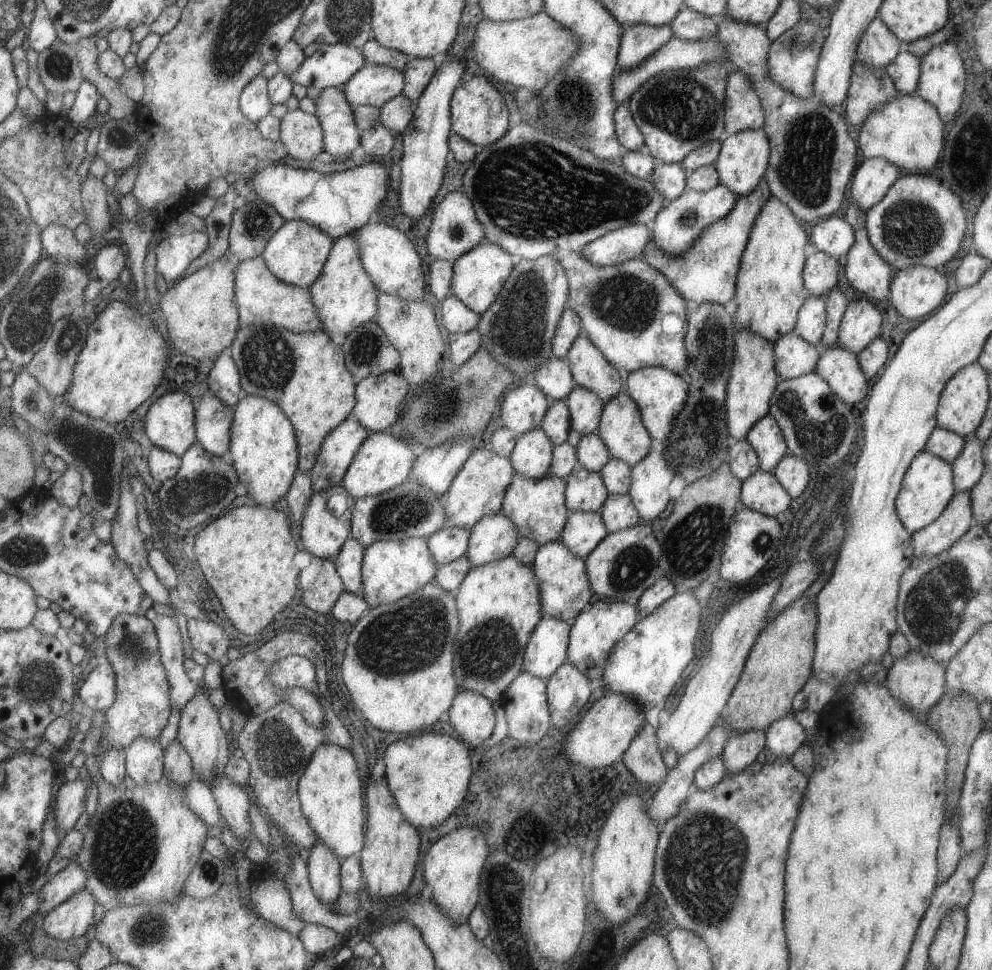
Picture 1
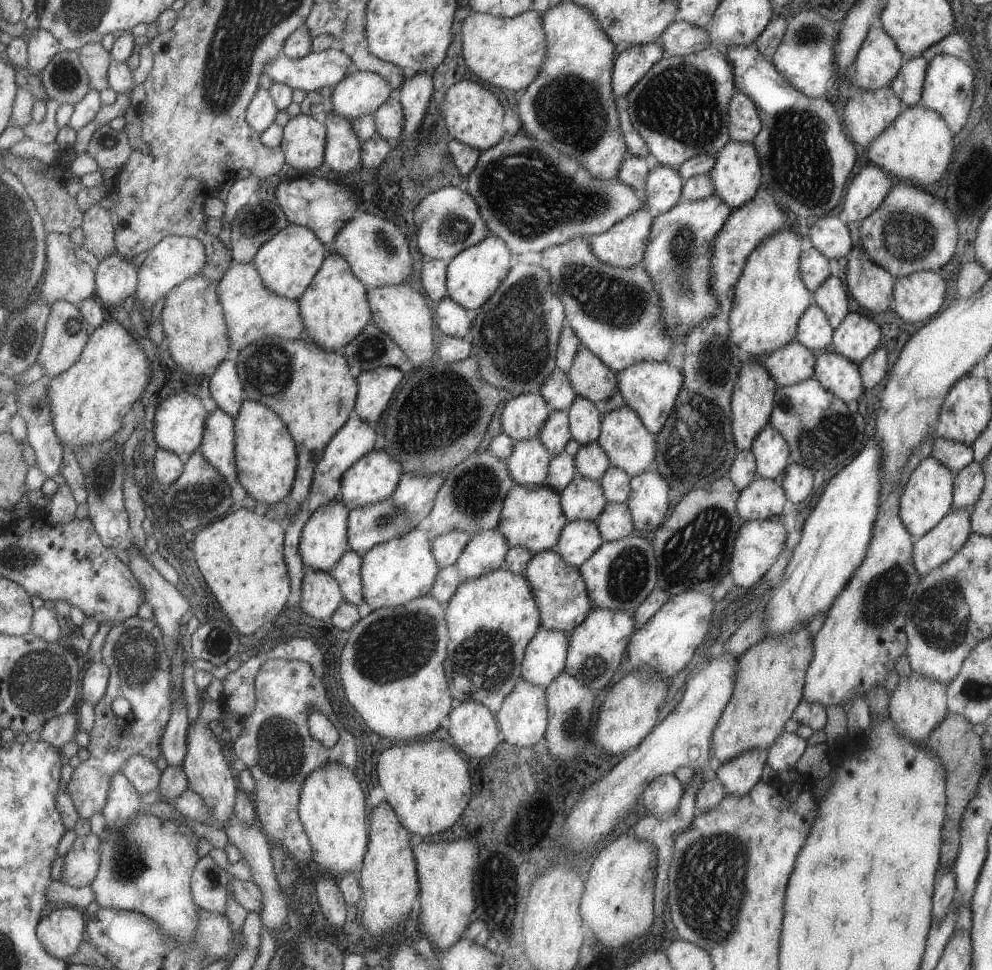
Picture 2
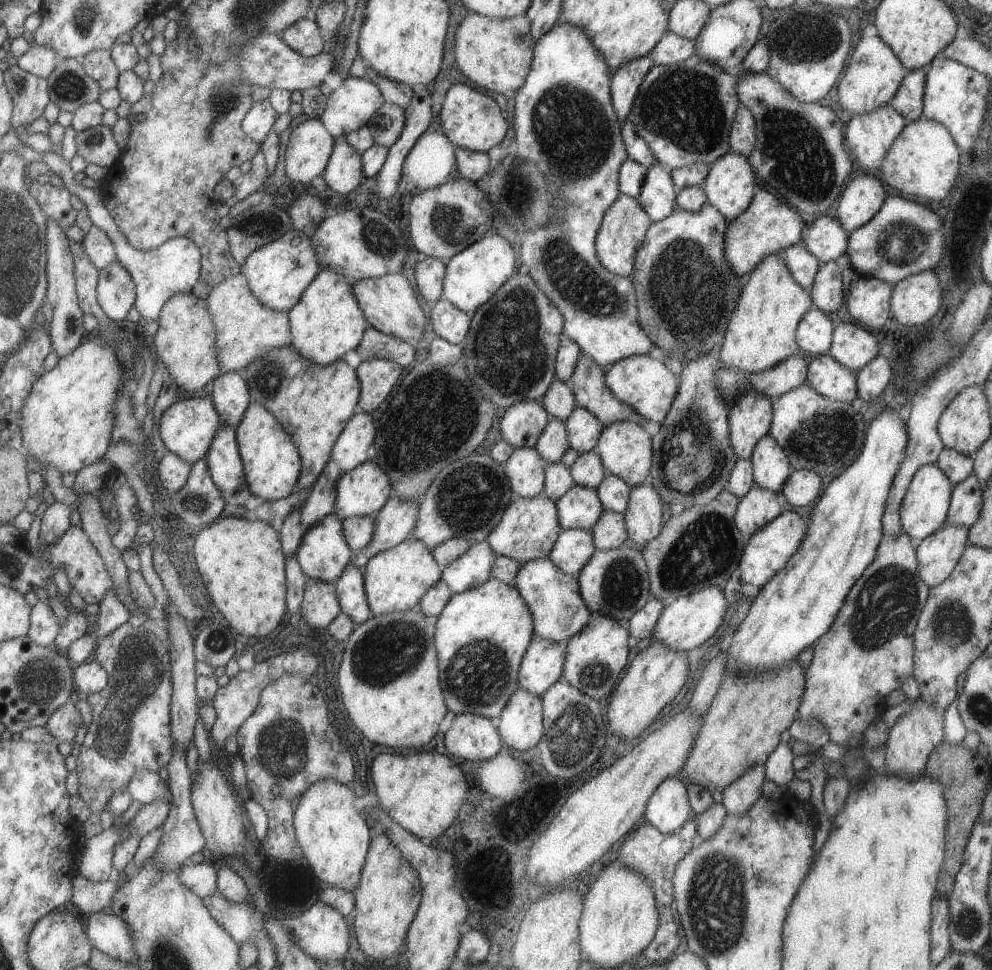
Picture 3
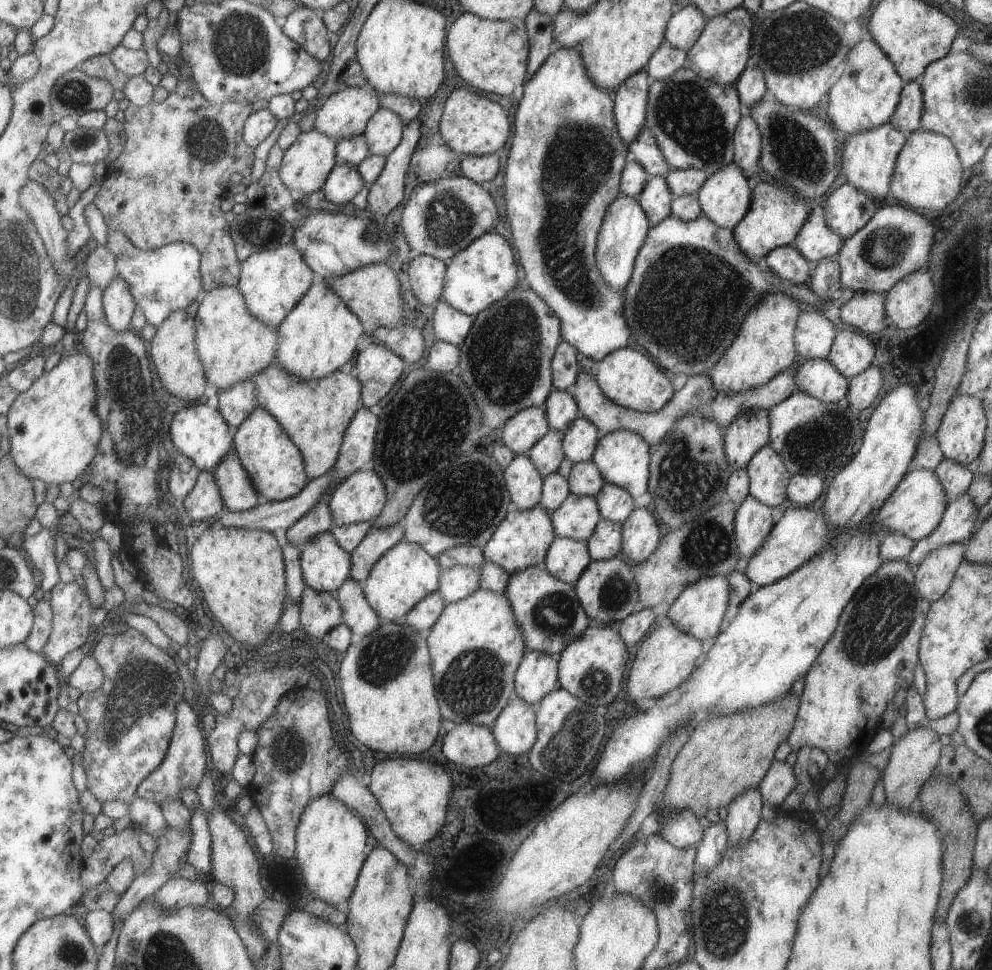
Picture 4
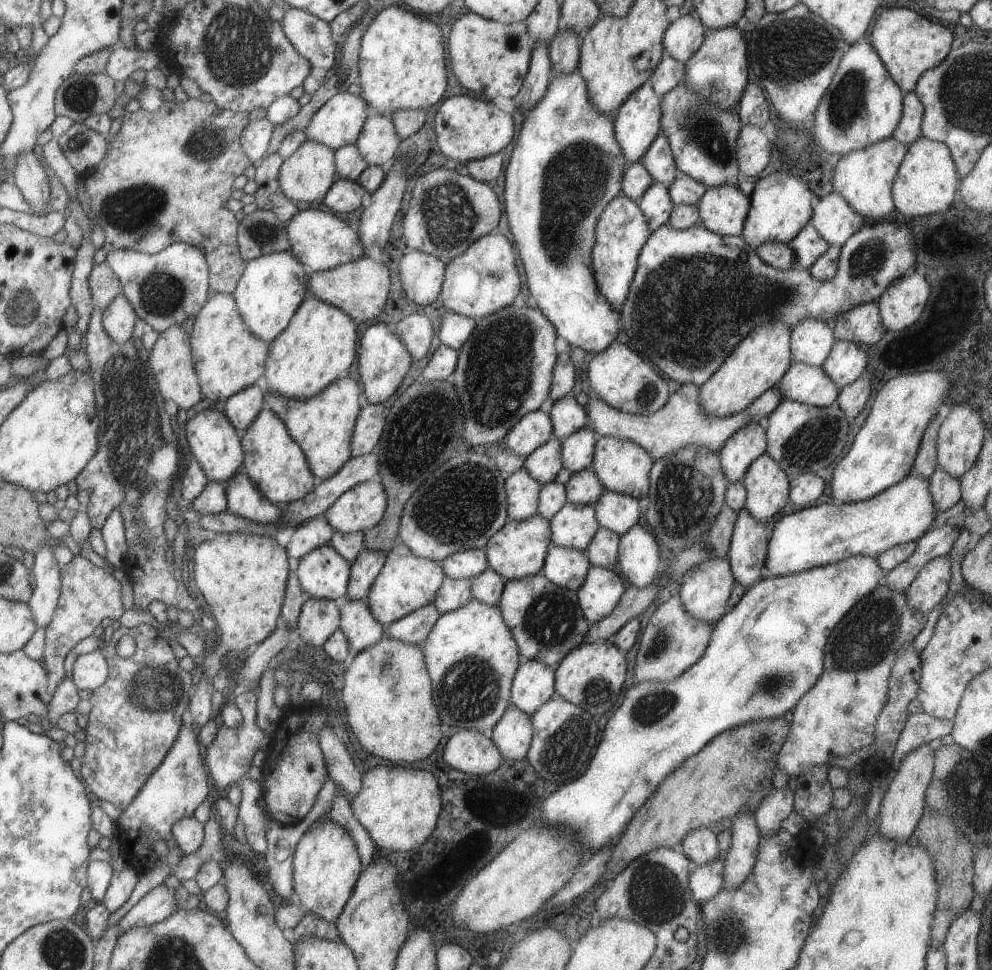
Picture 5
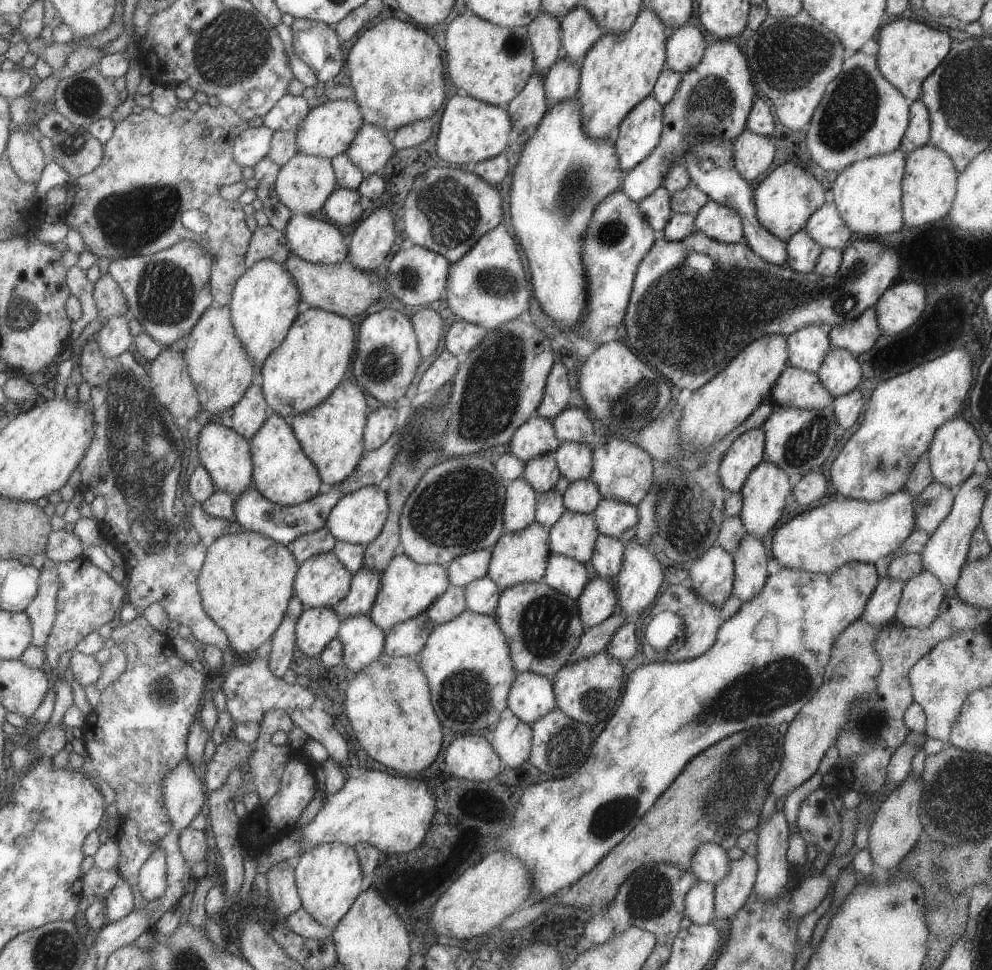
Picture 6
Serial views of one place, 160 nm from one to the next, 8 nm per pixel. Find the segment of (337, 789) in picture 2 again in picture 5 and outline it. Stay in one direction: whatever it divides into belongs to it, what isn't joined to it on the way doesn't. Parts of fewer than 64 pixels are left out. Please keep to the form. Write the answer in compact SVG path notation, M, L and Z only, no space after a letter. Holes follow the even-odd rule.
M329 818L323 821L315 821L299 837L294 848L292 858L294 901L303 904L307 911L316 914L320 919L326 920L328 923L334 923L339 913L343 910L347 899L351 896L352 888L359 873L362 871L362 867L354 840L347 829L344 829L339 823L335 823Z

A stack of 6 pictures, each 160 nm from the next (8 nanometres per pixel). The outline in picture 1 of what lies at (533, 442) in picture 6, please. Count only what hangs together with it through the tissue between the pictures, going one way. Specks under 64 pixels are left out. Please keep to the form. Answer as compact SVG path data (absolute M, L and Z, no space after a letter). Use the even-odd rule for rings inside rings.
M533 381L517 383L517 386L508 390L501 400L502 424L517 435L539 427L548 405L549 398L537 388Z

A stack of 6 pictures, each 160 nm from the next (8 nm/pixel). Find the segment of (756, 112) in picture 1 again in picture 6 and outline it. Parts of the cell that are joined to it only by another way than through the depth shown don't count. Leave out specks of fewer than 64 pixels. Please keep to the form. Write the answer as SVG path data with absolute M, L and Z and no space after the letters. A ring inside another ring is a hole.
M745 127L733 140L733 164L741 178L750 182L773 162L773 142Z

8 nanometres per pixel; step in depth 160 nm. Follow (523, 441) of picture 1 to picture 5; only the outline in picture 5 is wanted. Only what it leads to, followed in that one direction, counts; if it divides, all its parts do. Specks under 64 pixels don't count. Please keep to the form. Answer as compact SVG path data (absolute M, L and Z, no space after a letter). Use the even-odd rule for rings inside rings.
M524 467L506 475L505 492L509 519L523 520L536 513L540 485Z

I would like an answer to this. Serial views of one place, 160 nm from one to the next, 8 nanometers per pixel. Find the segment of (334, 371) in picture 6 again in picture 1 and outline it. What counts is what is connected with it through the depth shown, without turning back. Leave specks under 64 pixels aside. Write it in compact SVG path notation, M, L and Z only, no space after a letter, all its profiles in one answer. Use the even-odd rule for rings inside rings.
M346 234L334 239L319 276L308 289L318 319L330 337L335 333L345 336L360 324L375 320L378 292L364 271L358 244L353 235Z

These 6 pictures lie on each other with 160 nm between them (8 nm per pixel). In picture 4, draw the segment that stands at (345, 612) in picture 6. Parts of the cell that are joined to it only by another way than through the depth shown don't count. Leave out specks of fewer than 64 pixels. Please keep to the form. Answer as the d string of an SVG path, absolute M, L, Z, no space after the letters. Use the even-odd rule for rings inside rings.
M401 523L387 526L387 528L371 527L361 543L350 553L350 577L358 583L365 581L375 560L379 560L389 548L402 539Z

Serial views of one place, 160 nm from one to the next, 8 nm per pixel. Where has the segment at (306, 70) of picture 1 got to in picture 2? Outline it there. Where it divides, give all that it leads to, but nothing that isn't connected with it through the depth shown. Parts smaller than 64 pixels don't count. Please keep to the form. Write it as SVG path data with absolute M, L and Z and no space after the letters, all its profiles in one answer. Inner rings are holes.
M334 46L319 52L307 53L303 58L288 59L283 53L276 55L264 66L266 74L273 83L281 83L290 86L292 89L299 88L306 93L323 88L323 86L336 85L345 75L347 66L351 64L348 57L349 49Z

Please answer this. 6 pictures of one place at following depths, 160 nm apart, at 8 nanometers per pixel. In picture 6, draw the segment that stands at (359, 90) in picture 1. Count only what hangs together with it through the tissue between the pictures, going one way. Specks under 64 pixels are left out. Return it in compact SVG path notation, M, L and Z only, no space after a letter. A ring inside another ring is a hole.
M351 99L327 100L322 105L311 108L301 124L295 128L297 151L328 159L333 155L345 153L363 123L360 108L355 101Z

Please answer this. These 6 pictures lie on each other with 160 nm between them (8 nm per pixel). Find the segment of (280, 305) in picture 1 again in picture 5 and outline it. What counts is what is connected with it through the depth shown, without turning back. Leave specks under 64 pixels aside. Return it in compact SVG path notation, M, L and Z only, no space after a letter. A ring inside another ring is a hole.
M217 293L208 297L194 316L190 347L200 391L211 402L225 400L236 392L255 385L255 380L264 374L268 343L248 331L238 313L232 293Z

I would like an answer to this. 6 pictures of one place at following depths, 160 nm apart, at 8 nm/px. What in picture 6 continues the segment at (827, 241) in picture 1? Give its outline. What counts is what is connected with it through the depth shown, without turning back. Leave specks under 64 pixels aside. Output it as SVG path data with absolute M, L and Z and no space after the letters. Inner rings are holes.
M803 229L798 230L786 242L787 266L800 273L809 273L821 249L819 243L813 241Z

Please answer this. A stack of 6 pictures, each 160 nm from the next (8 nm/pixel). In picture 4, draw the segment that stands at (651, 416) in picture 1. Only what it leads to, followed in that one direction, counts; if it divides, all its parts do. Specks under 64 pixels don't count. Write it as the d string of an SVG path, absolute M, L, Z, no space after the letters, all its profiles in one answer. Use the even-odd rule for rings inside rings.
M629 347L619 348L619 350L607 354L598 363L597 369L592 372L601 393L611 400L611 403L636 412L651 413L657 412L673 396L671 382L665 378L659 367L655 366L647 356L643 356Z

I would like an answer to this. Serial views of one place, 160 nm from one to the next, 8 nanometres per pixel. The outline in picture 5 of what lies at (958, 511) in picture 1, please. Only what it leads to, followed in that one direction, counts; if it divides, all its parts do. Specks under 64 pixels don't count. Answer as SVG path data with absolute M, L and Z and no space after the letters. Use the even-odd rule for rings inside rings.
M949 554L931 559L909 583L906 599L913 610L927 614L943 600L950 576L948 560Z

